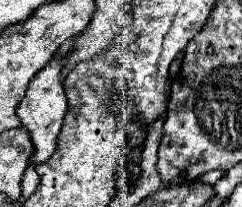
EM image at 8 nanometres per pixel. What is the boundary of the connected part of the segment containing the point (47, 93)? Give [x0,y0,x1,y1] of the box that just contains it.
[18,56,68,162]

